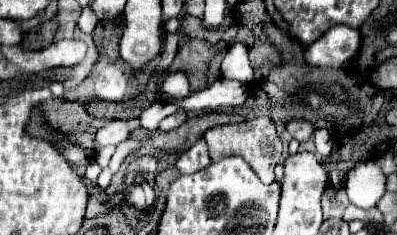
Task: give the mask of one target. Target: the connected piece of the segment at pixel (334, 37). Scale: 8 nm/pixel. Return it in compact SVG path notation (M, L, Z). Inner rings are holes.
M331 26L319 40L303 48L307 64L321 68L341 68L351 62L361 46L361 34L355 28Z

